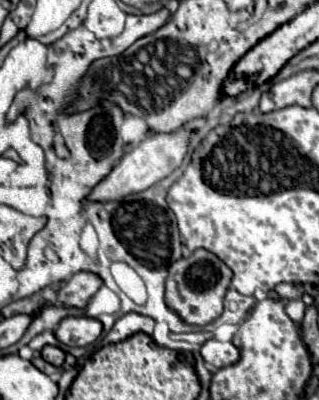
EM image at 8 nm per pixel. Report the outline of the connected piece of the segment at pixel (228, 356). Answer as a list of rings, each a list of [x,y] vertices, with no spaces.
[[[213,338],[201,346],[201,356],[207,364],[219,370],[225,366],[233,366],[239,360],[239,348],[233,342],[219,342]]]

